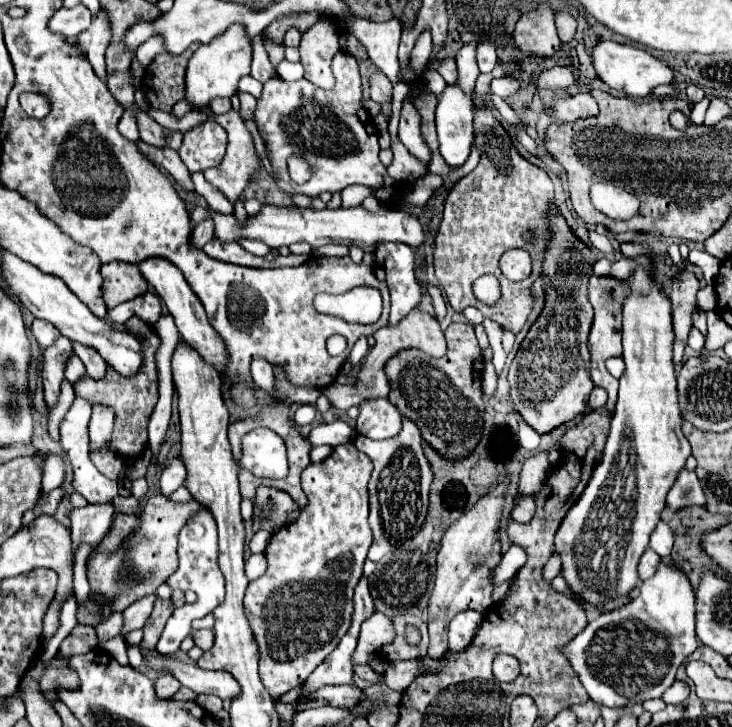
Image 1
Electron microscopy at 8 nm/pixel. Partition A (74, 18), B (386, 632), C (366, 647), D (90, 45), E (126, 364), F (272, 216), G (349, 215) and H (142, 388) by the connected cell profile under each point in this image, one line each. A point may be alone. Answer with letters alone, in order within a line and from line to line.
A
B C
D
E
F G
H

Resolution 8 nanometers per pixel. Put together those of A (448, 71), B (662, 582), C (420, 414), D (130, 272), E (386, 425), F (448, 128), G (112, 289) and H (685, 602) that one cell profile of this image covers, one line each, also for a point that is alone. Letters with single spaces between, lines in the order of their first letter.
A
B H
C
D G
E
F

